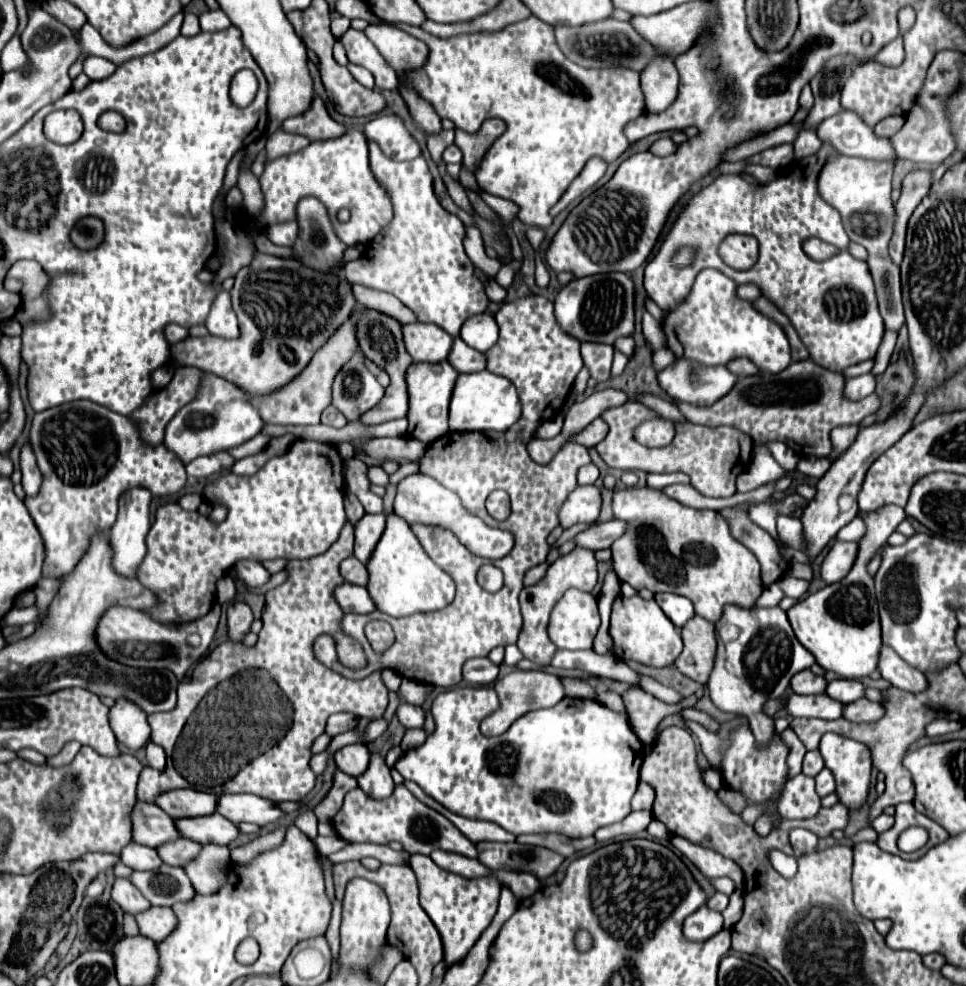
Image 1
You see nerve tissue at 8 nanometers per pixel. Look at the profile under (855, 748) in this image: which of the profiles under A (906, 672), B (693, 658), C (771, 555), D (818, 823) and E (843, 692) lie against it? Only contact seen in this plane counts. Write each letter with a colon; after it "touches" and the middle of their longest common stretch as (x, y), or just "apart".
A: apart
B: apart
C: apart
D: touches (843, 805)
E: apart

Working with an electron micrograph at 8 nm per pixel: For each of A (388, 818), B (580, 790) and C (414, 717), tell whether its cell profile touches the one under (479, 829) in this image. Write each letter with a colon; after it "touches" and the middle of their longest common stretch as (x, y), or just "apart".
A: touches (460, 830)
B: touches (485, 820)
C: apart

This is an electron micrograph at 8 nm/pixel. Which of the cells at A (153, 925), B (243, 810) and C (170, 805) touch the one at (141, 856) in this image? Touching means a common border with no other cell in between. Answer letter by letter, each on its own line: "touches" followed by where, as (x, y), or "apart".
A: apart
B: apart
C: apart

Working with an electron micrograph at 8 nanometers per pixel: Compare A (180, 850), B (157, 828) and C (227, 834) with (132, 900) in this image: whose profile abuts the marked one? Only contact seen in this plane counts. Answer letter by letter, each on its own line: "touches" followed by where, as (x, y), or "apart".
A: apart
B: apart
C: apart

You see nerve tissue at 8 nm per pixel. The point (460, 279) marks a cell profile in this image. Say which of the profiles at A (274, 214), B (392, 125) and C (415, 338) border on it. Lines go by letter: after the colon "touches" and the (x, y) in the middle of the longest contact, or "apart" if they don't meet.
A: touches (381, 186)
B: touches (388, 156)
C: touches (436, 325)

